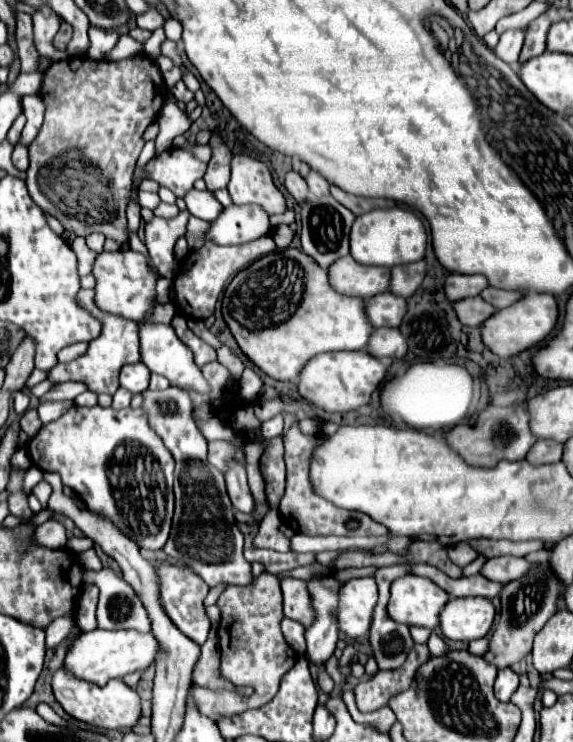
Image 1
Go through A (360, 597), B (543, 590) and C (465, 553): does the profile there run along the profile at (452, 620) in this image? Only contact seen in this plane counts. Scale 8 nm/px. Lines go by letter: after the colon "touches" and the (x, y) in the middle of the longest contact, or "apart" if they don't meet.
A: apart
B: touches (492, 625)
C: apart

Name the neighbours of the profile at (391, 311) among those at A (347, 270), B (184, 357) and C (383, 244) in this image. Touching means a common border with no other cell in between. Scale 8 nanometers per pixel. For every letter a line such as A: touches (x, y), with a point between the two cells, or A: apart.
A: touches (376, 294)
B: apart
C: apart

